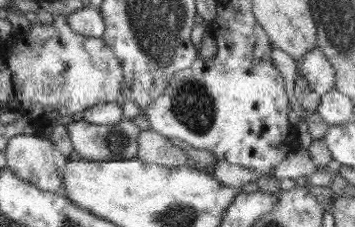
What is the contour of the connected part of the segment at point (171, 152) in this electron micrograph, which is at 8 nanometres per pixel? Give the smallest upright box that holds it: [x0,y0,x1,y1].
[136,128,190,167]

